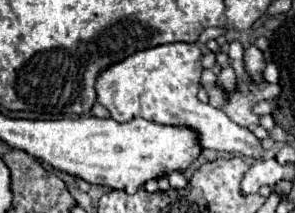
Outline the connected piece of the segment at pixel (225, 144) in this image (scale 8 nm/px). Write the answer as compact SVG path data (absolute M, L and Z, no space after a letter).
M168 43L132 53L130 57L112 63L96 77L96 101L110 111L110 117L118 123L132 121L136 117L188 127L198 133L200 147L242 153L244 157L260 157L262 145L250 129L244 129L228 119L228 115L208 103L198 101L198 83L202 75L202 53L196 43Z

